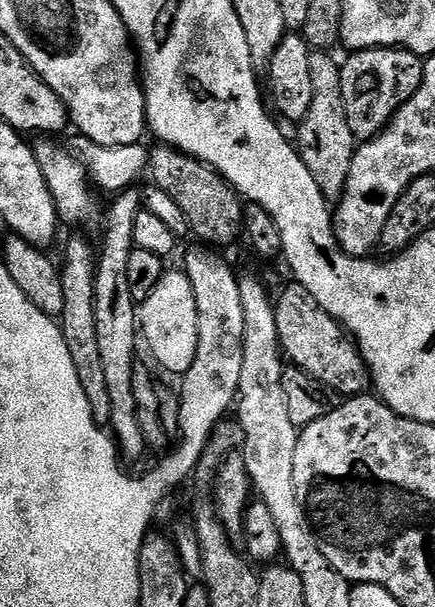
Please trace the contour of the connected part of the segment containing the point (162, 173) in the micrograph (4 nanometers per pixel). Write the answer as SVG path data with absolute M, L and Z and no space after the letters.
M155 144L149 150L147 170L153 185L161 188L161 192L166 192L181 207L181 212L185 212L185 220L189 220L191 225L191 234L199 237L196 239L200 243L223 248L219 246L231 246L241 238L244 199L214 168L171 146Z

